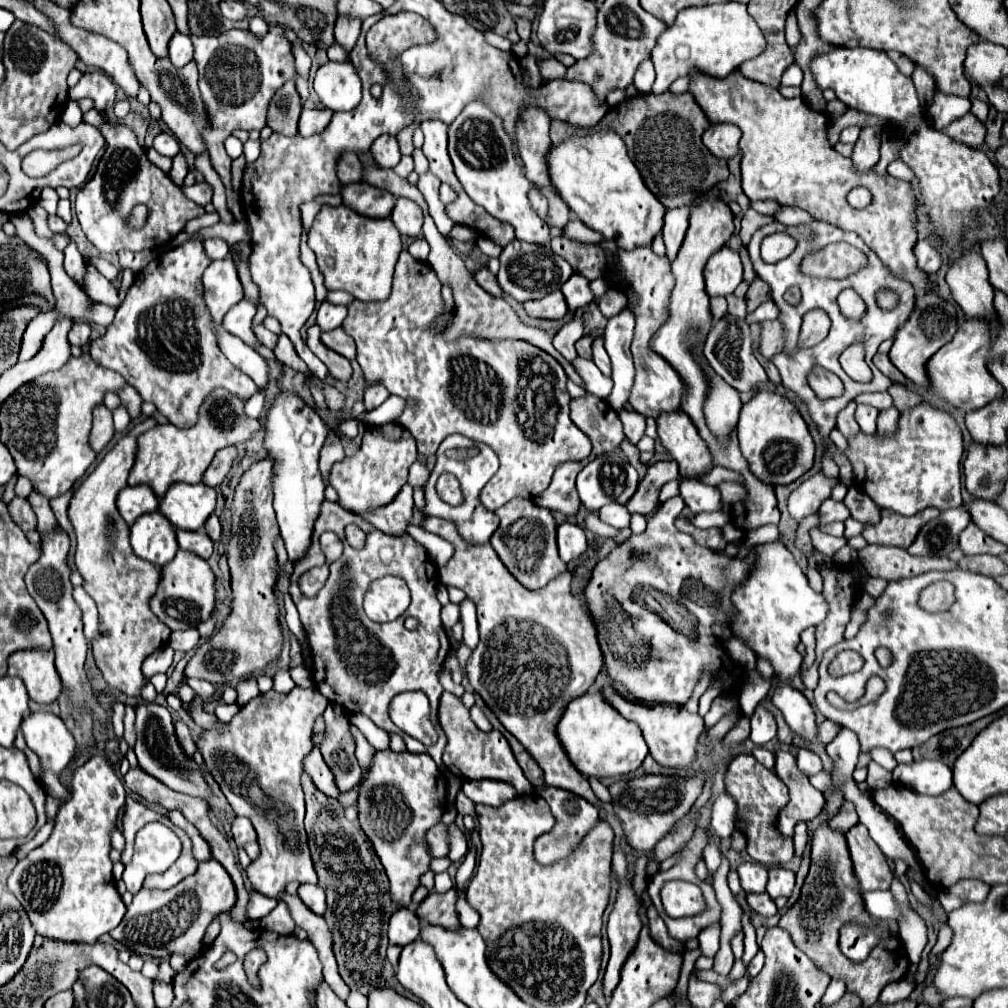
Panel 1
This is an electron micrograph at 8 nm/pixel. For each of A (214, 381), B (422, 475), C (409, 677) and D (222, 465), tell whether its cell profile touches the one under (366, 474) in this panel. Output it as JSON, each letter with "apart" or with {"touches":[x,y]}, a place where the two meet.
{"A":"apart","B":{"touches":[409,470]},"C":{"touches":[345,508]},"D":"apart"}

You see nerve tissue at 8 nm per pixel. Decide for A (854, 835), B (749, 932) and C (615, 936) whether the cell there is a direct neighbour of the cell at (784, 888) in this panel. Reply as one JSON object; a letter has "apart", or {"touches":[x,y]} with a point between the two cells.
{"A":"apart","B":"apart","C":"apart"}

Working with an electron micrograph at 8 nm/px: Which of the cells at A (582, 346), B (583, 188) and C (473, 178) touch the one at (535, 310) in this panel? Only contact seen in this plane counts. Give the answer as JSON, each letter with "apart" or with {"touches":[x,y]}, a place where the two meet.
{"A":"apart","B":"apart","C":"apart"}

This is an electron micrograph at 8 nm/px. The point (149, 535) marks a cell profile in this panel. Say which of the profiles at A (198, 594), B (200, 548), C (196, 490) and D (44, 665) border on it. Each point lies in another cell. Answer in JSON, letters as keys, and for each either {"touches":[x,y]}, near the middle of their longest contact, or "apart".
{"A":{"touches":[171,560]},"B":{"touches":[176,539]},"C":{"touches":[167,518]},"D":"apart"}

